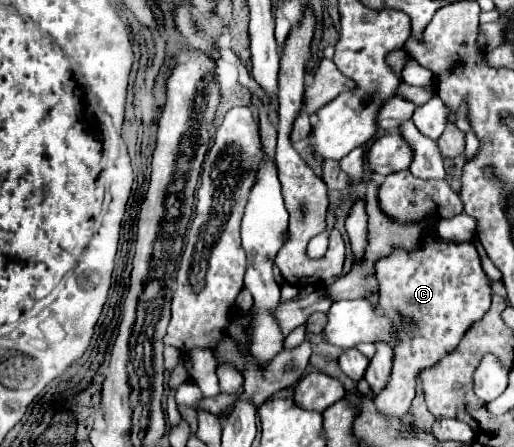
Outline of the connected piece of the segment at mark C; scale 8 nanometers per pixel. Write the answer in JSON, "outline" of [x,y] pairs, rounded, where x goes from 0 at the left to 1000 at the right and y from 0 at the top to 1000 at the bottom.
{"outline":[[[829,528],[821,550],[805,564],[770,559],[739,582],[732,591],[732,617],[739,631],[739,685],[759,698],[759,707],[782,698],[805,725],[805,747],[767,779],[770,796],[759,859],[728,890],[735,922],[755,935],[782,935],[805,895],[813,832],[844,819],[891,774],[907,734],[930,720],[953,689],[957,653],[918,541],[868,546],[840,528]]]}

